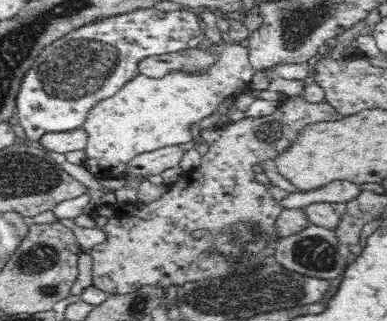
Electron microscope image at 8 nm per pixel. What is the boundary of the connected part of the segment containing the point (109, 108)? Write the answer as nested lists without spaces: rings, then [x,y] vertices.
[[[228,41],[224,48],[217,48],[222,54],[220,61],[204,75],[180,75],[172,73],[164,79],[152,79],[141,74],[128,81],[114,97],[100,101],[92,109],[84,122],[83,130],[87,133],[87,144],[81,165],[92,173],[95,178],[114,177],[114,179],[128,178],[131,162],[141,153],[148,153],[155,149],[169,145],[185,144],[197,135],[198,124],[214,113],[220,103],[227,97],[237,96],[250,88],[251,79],[256,71],[249,61],[250,50],[246,45],[232,44]]]

